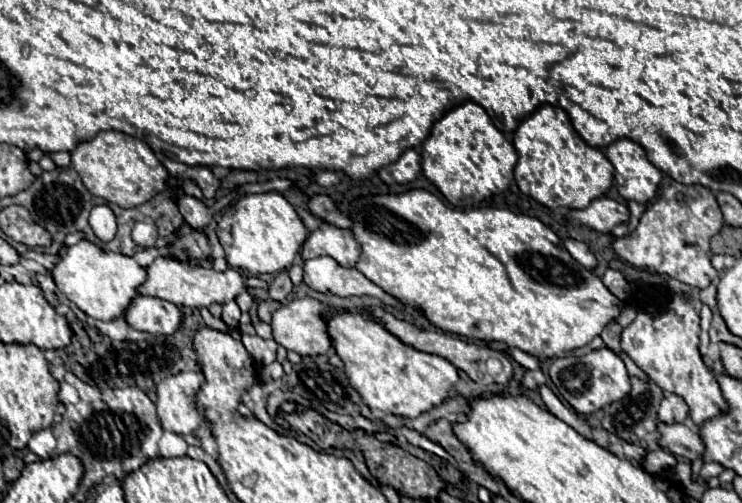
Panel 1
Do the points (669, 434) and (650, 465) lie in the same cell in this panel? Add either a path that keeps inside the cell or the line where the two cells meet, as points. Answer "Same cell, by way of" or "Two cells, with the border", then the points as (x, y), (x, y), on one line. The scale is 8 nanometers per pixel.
Two cells, with the border (657, 447), (664, 448), (665, 450), (676, 456), (679, 460)

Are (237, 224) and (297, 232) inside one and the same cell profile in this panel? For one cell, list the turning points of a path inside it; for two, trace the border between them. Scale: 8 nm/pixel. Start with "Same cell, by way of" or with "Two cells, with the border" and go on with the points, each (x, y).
Same cell, by way of (237, 228), (251, 244), (271, 238)

